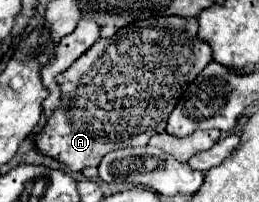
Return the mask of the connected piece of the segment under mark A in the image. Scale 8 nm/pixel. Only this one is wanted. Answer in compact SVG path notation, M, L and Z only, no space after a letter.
M179 16L157 18L151 26L139 26L135 32L123 28L111 38L97 40L83 58L77 58L67 72L55 76L61 88L61 104L49 116L45 128L35 134L37 152L55 158L73 172L81 172L89 166L99 166L101 158L119 148L145 146L157 132L165 132L167 118L179 102L187 84L211 62L211 48L197 40L197 18L183 20Z

